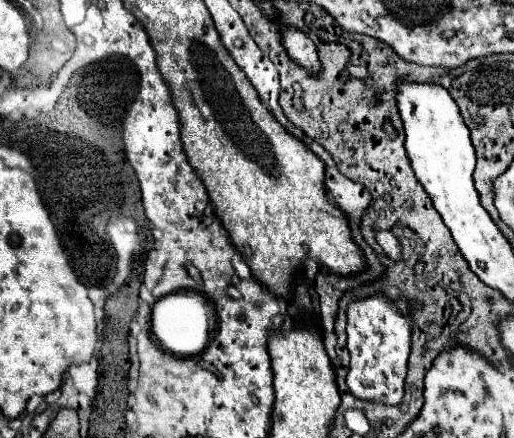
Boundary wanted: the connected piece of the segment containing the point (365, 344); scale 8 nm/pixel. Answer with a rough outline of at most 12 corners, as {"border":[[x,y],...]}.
{"border":[[384,295],[350,303],[346,383],[402,401],[412,319]]}

